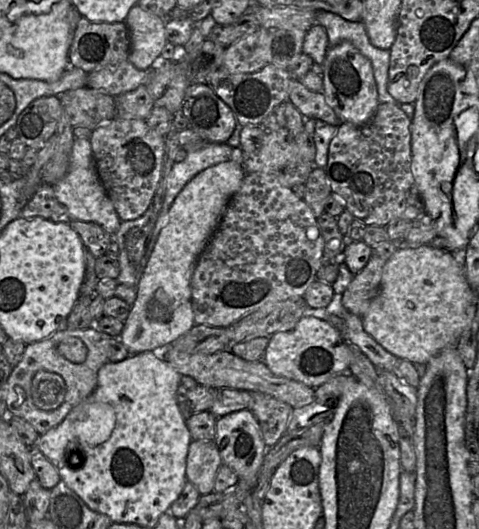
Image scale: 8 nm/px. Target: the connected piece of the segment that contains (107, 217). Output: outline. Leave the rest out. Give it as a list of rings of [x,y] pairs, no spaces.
[[[75,138],[68,172],[53,187],[59,203],[68,208],[71,219],[95,222],[111,235],[118,231],[121,219],[100,180],[89,139]]]

